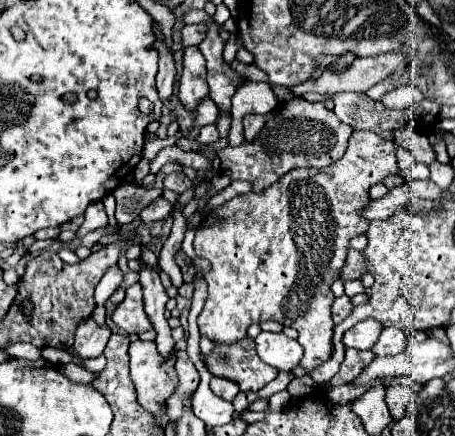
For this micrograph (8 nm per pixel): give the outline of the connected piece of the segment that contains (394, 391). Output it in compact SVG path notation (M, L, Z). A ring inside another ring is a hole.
M390 386L386 388L386 404L394 420L400 420L404 416L404 410L408 408L408 402L412 402L412 394L416 394L416 388L406 386Z

